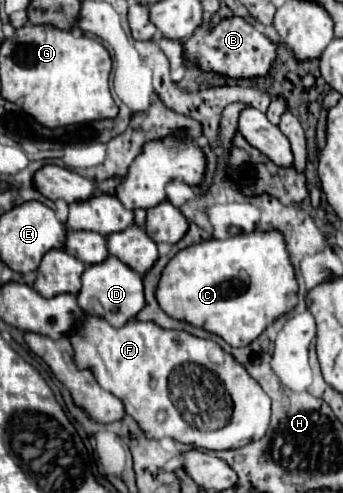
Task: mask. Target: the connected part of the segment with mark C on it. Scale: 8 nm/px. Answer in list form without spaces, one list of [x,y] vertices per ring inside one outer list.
[[[278,231],[190,245],[168,261],[156,285],[156,301],[166,315],[222,337],[230,347],[250,345],[276,317],[294,309],[296,293],[294,267]]]

